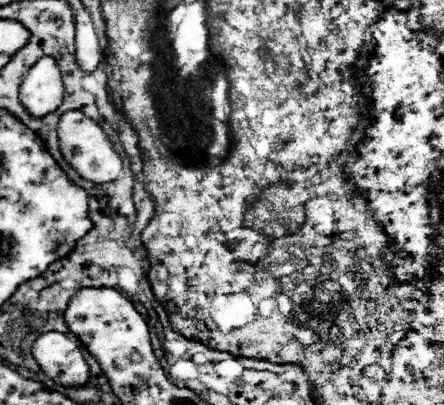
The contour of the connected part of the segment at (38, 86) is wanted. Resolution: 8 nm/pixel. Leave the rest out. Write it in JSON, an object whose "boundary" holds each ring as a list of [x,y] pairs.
{"boundary":[[[42,56],[26,74],[20,86],[20,102],[32,116],[54,112],[64,98],[64,84],[54,56]]]}

